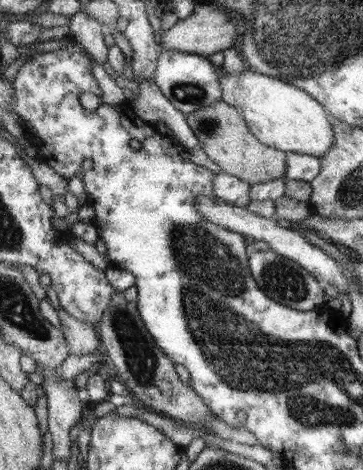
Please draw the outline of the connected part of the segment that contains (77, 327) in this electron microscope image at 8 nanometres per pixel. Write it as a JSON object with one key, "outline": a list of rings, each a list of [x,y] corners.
{"outline":[[[61,307],[57,312],[61,330],[64,331],[64,338],[71,348],[72,355],[90,355],[96,349],[101,349],[100,339],[94,327],[78,321]]]}

